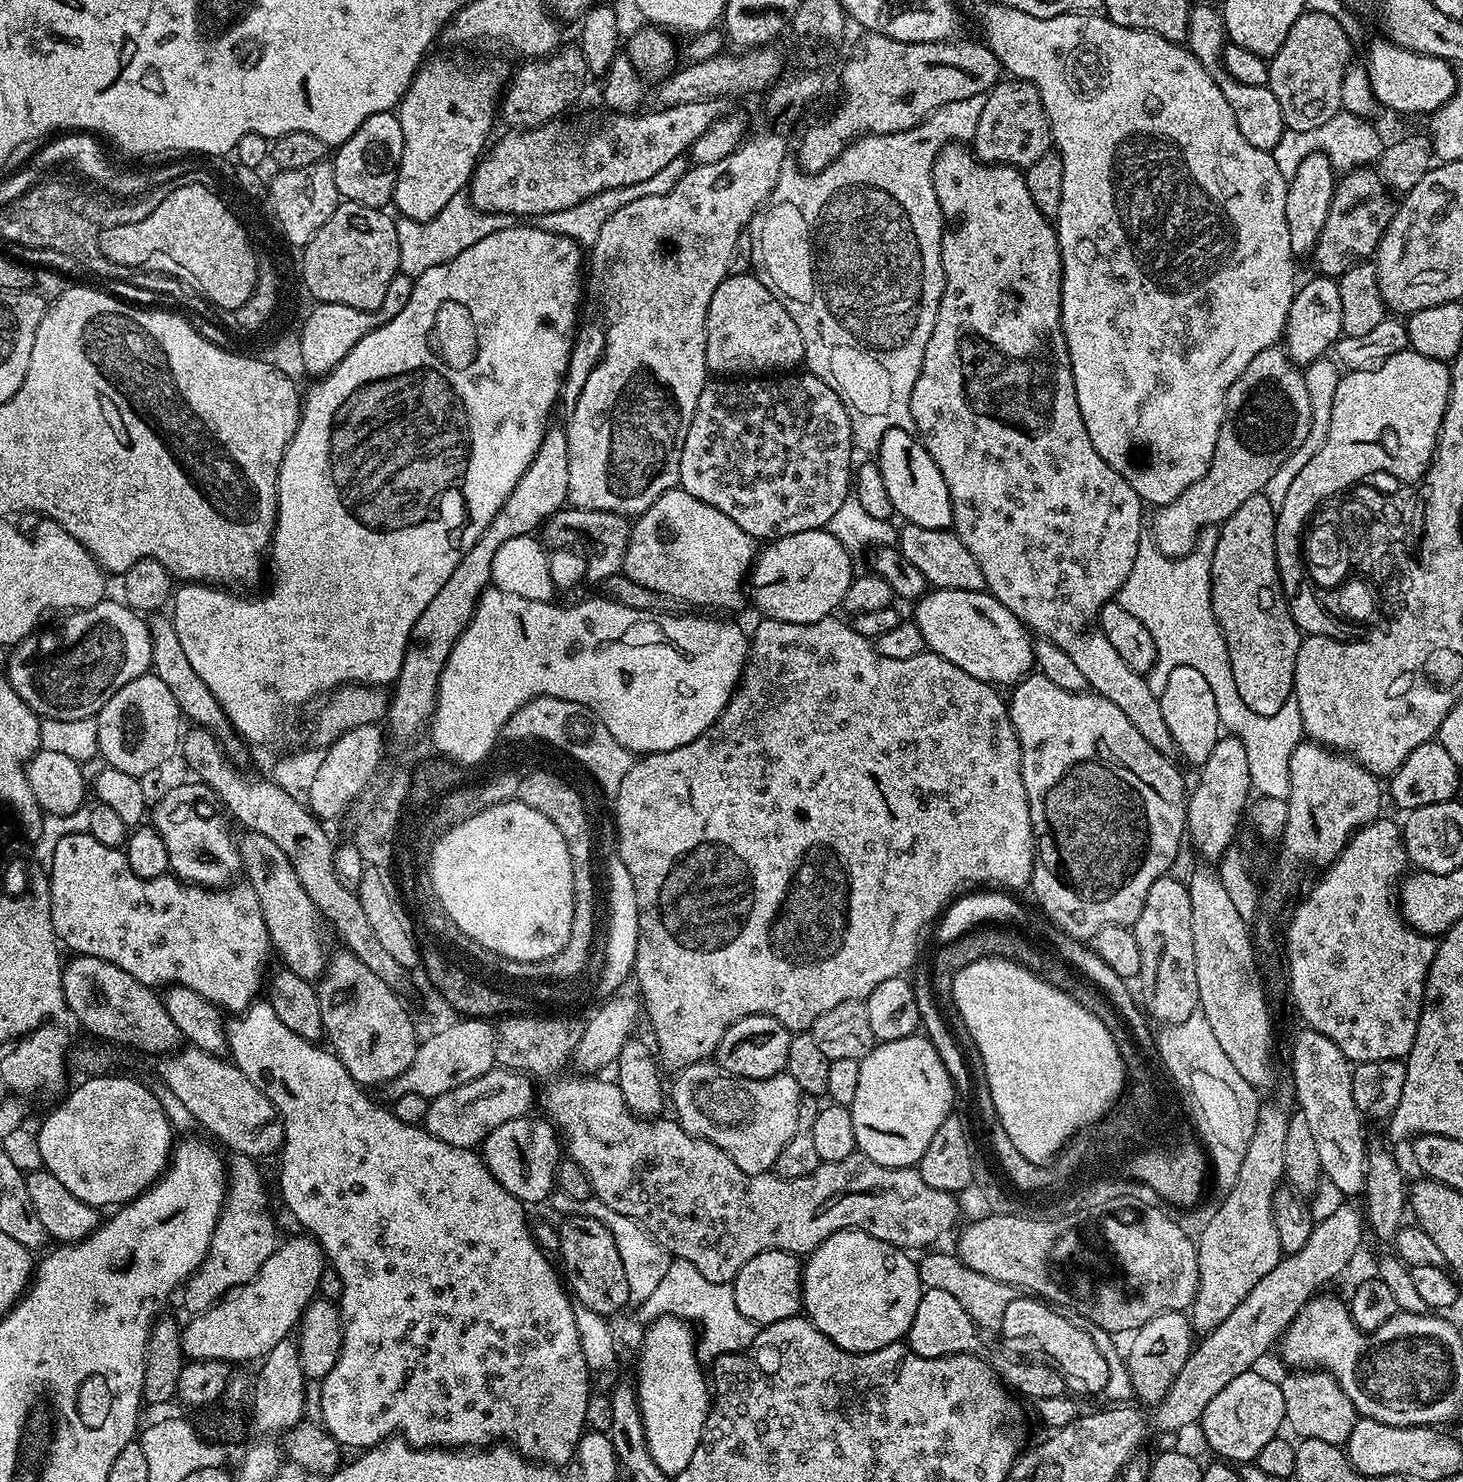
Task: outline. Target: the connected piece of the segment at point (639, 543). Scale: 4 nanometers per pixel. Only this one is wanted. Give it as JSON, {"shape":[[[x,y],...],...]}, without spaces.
{"shape":[[[677,486],[666,490],[666,494],[659,496],[644,512],[635,517],[632,524],[632,537],[626,546],[622,571],[625,576],[630,576],[634,582],[646,586],[646,590],[654,590],[658,594],[670,594],[684,606],[697,604],[700,607],[697,609],[700,610],[712,610],[708,608],[740,608],[743,606],[744,600],[746,604],[746,581],[749,579],[752,565],[757,555],[757,541],[750,534],[746,534],[742,530],[742,526],[738,526],[738,522],[734,522],[734,518],[726,518],[726,514],[722,514],[722,510],[714,510],[714,506],[710,506],[706,502],[694,498],[694,494],[686,494],[684,488]]]}

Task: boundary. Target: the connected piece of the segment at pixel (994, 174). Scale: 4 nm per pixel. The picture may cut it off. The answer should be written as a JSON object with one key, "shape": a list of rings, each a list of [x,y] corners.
{"shape":[[[953,142],[943,148],[932,167],[932,177],[934,178],[934,194],[938,194],[938,206],[944,219],[944,233],[942,234],[944,293],[942,294],[942,302],[938,306],[938,318],[934,322],[934,334],[930,334],[930,342],[926,342],[926,354],[922,358],[922,370],[918,374],[918,382],[914,382],[914,390],[910,398],[910,410],[912,412],[912,424],[914,425],[915,435],[930,454],[930,458],[934,458],[938,470],[942,470],[942,478],[946,478],[946,490],[950,490],[950,498],[952,499],[952,528],[955,531],[956,537],[962,542],[962,546],[966,546],[966,550],[970,550],[970,554],[974,554],[974,558],[982,570],[985,589],[991,592],[994,598],[998,598],[998,602],[1002,602],[1002,606],[1006,606],[1006,610],[1010,610],[1010,614],[1017,616],[1024,623],[1025,628],[1031,630],[1037,637],[1054,642],[1054,646],[1060,647],[1061,650],[1066,650],[1066,655],[1074,662],[1074,666],[1078,666],[1078,671],[1085,676],[1088,688],[1095,692],[1097,696],[1114,702],[1114,706],[1118,706],[1118,710],[1122,710],[1122,714],[1126,714],[1126,718],[1130,718],[1130,723],[1134,726],[1134,730],[1138,730],[1138,734],[1142,734],[1142,738],[1146,738],[1146,742],[1150,742],[1150,746],[1154,746],[1154,750],[1158,750],[1163,756],[1171,757],[1176,752],[1176,743],[1174,738],[1170,738],[1170,730],[1167,729],[1166,722],[1162,719],[1162,706],[1160,705],[1157,689],[1155,687],[1152,689],[1144,681],[1147,679],[1141,673],[1130,670],[1130,666],[1126,666],[1126,662],[1122,662],[1122,657],[1118,654],[1118,650],[1114,650],[1114,646],[1110,646],[1110,638],[1106,638],[1106,634],[1100,628],[1100,611],[1102,606],[1109,603],[1119,593],[1120,587],[1126,582],[1126,578],[1130,578],[1130,570],[1134,570],[1134,558],[1138,558],[1138,546],[1142,539],[1140,523],[1143,520],[1145,523],[1146,512],[1144,516],[1144,511],[1146,511],[1146,508],[1140,496],[1134,490],[1134,486],[1130,486],[1130,482],[1126,482],[1126,478],[1122,478],[1122,474],[1114,471],[1106,462],[1106,458],[1102,458],[1102,454],[1098,454],[1098,450],[1094,450],[1094,442],[1090,442],[1090,434],[1086,434],[1086,422],[1082,422],[1082,410],[1078,410],[1078,398],[1074,390],[1074,374],[1070,366],[1066,338],[1060,325],[1062,258],[1060,257],[1060,247],[1058,246],[1058,238],[1056,237],[1053,221],[1049,217],[1044,216],[1042,210],[1038,210],[1038,206],[1034,206],[1034,198],[1030,198],[1030,190],[1026,190],[1026,182],[1021,169],[1013,168],[1010,164],[982,164],[976,159],[971,147],[965,146],[963,143]]]}

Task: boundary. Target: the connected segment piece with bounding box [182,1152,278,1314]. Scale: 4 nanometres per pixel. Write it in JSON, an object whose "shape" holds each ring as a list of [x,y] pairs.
{"shape":[[[232,1152],[227,1157],[228,1191],[224,1208],[220,1211],[206,1258],[182,1288],[184,1304],[189,1308],[189,1313],[205,1312],[221,1297],[256,1279],[262,1264],[278,1247],[276,1224],[268,1213],[268,1192],[264,1189],[264,1180],[256,1164],[253,1157],[241,1152]]]}

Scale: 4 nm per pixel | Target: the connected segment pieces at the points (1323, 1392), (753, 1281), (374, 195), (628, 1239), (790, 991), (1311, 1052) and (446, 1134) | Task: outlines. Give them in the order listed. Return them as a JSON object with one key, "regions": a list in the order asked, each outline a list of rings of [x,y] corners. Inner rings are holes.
{"regions":[[[[1292,1370],[1285,1380],[1279,1381],[1282,1390],[1282,1398],[1284,1399],[1284,1419],[1287,1427],[1293,1428],[1297,1432],[1297,1437],[1305,1440],[1317,1440],[1318,1442],[1330,1442],[1341,1446],[1347,1445],[1350,1438],[1350,1430],[1354,1430],[1358,1413],[1354,1402],[1350,1402],[1350,1398],[1346,1398],[1346,1394],[1342,1390],[1342,1386],[1338,1386],[1338,1382],[1326,1370]]],[[[770,1250],[750,1258],[742,1270],[738,1270],[731,1286],[734,1290],[734,1302],[738,1302],[738,1310],[746,1314],[758,1326],[773,1324],[797,1315],[802,1308],[800,1283],[804,1277],[802,1260],[797,1253]]],[[[395,111],[370,114],[344,144],[335,149],[330,163],[334,170],[334,182],[344,200],[353,200],[362,206],[384,208],[392,204],[392,191],[398,178],[398,166],[402,158],[402,126]]],[[[555,1191],[550,1198],[550,1205],[560,1212],[559,1215],[575,1215],[580,1213],[594,1217],[595,1220],[602,1221],[604,1225],[614,1235],[614,1242],[618,1247],[619,1257],[622,1258],[622,1266],[626,1275],[628,1302],[631,1307],[638,1308],[646,1298],[650,1298],[651,1292],[662,1282],[663,1275],[669,1269],[673,1257],[653,1238],[644,1227],[639,1226],[632,1218],[627,1218],[624,1214],[610,1210],[601,1199],[592,1197],[583,1201],[578,1201]]],[[[764,618],[764,619],[761,619],[761,621],[762,621],[762,622],[761,622],[761,624],[760,624],[760,625],[758,625],[758,626],[757,626],[757,628],[756,628],[756,633],[755,633],[755,632],[754,632],[754,631],[753,631],[753,632],[752,632],[752,633],[751,633],[751,636],[750,636],[750,643],[749,643],[749,646],[748,646],[748,661],[746,661],[746,663],[744,663],[744,673],[743,673],[743,674],[742,674],[742,675],[740,675],[740,682],[739,682],[739,685],[738,685],[738,687],[737,687],[737,689],[736,689],[736,691],[735,691],[735,692],[733,692],[733,693],[732,693],[732,697],[731,697],[731,698],[730,698],[730,702],[729,702],[729,703],[728,703],[728,704],[727,704],[727,706],[725,706],[725,707],[724,707],[724,713],[722,713],[722,715],[720,715],[720,716],[719,716],[719,717],[718,717],[718,718],[717,718],[717,720],[715,720],[715,722],[714,722],[714,723],[713,723],[713,724],[711,724],[711,725],[710,725],[710,726],[709,726],[709,727],[708,727],[708,729],[706,729],[706,731],[705,731],[705,732],[703,732],[703,734],[701,734],[701,735],[700,735],[700,736],[699,736],[699,737],[698,737],[698,738],[694,738],[694,742],[686,742],[686,746],[678,746],[678,747],[677,747],[677,748],[675,748],[675,749],[674,749],[674,750],[666,750],[666,751],[665,751],[665,752],[649,752],[649,753],[647,753],[647,754],[644,754],[644,755],[641,755],[641,756],[640,756],[640,757],[639,757],[639,759],[637,759],[637,760],[636,760],[636,761],[635,761],[635,762],[633,762],[633,763],[632,763],[632,765],[631,765],[631,766],[630,766],[630,770],[626,770],[626,778],[622,778],[622,786],[618,786],[618,790],[617,790],[617,798],[616,798],[616,800],[615,800],[615,801],[614,801],[614,807],[616,807],[616,814],[615,814],[615,813],[614,813],[614,823],[615,823],[615,832],[616,832],[616,848],[617,848],[617,850],[618,850],[618,851],[619,851],[619,852],[620,852],[620,856],[621,856],[621,858],[622,858],[622,862],[624,862],[624,863],[625,863],[625,864],[626,864],[626,868],[627,868],[627,869],[628,869],[628,870],[630,870],[630,882],[631,882],[631,883],[632,883],[632,885],[633,885],[633,886],[634,886],[634,894],[635,894],[635,895],[636,895],[636,901],[637,901],[637,902],[638,902],[638,918],[639,918],[639,919],[640,919],[640,937],[639,937],[639,938],[638,938],[638,944],[637,944],[637,950],[636,950],[636,957],[635,957],[635,958],[634,958],[634,966],[633,966],[633,967],[632,967],[632,970],[633,970],[633,973],[634,973],[634,984],[635,984],[635,980],[636,980],[636,984],[637,984],[637,986],[638,986],[638,987],[640,987],[640,992],[639,992],[639,991],[638,991],[638,996],[639,996],[639,999],[640,999],[640,1000],[641,1000],[641,1001],[642,1001],[642,1012],[643,1012],[643,1015],[644,1015],[644,1016],[645,1016],[645,1017],[646,1017],[646,1016],[647,1016],[647,1015],[648,1015],[648,1024],[649,1024],[649,1026],[650,1026],[650,1027],[652,1027],[652,1036],[653,1036],[653,1038],[654,1038],[654,1039],[656,1039],[656,1044],[655,1044],[655,1043],[654,1043],[654,1048],[655,1048],[655,1051],[656,1051],[656,1052],[657,1052],[657,1053],[658,1053],[658,1056],[659,1056],[659,1059],[660,1059],[660,1060],[661,1060],[661,1061],[663,1061],[663,1063],[664,1063],[664,1060],[665,1060],[665,1062],[666,1062],[666,1063],[668,1063],[668,1064],[669,1064],[669,1066],[670,1066],[670,1067],[672,1067],[672,1070],[679,1070],[679,1069],[681,1069],[681,1068],[685,1068],[685,1066],[686,1066],[686,1065],[687,1065],[687,1064],[699,1064],[699,1063],[701,1063],[701,1062],[704,1062],[704,1061],[707,1061],[707,1060],[708,1060],[708,1059],[709,1059],[709,1057],[711,1057],[711,1056],[712,1056],[712,1055],[713,1055],[713,1053],[715,1053],[715,1051],[716,1051],[716,1047],[717,1047],[717,1046],[718,1046],[718,1042],[722,1042],[722,1034],[726,1034],[726,1030],[727,1030],[727,1029],[728,1029],[728,1028],[729,1028],[729,1026],[731,1026],[731,1025],[732,1025],[732,1024],[733,1024],[733,1023],[734,1023],[734,1022],[738,1022],[738,1021],[739,1021],[739,1020],[741,1020],[741,1019],[742,1019],[742,1018],[746,1018],[746,1017],[747,1017],[747,1016],[753,1016],[753,1015],[754,1015],[754,1014],[766,1014],[766,1015],[767,1015],[767,1016],[769,1016],[769,1017],[770,1017],[770,1018],[778,1018],[778,1022],[782,1022],[782,1026],[786,1026],[786,1027],[787,1027],[787,1028],[788,1028],[788,1031],[789,1031],[789,1032],[791,1032],[791,1033],[793,1033],[793,1034],[799,1034],[799,1033],[802,1033],[802,1032],[806,1032],[806,1031],[809,1031],[809,1029],[811,1029],[811,1027],[812,1027],[812,1024],[813,1024],[813,1023],[814,1023],[814,1022],[815,1022],[815,1020],[817,1020],[817,1019],[818,1019],[818,1017],[819,1017],[819,1016],[821,1016],[821,1015],[822,1015],[822,1014],[826,1014],[826,1010],[834,1010],[834,1006],[838,1006],[838,1005],[839,1005],[839,1004],[841,1004],[841,1003],[842,1003],[842,1002],[850,1002],[850,1001],[851,1001],[851,1000],[863,1000],[863,1001],[865,1001],[865,1000],[867,1000],[867,998],[868,998],[868,996],[869,996],[869,995],[870,995],[870,994],[871,994],[871,992],[872,992],[872,991],[873,991],[873,990],[874,990],[874,986],[878,986],[878,985],[880,985],[880,983],[882,983],[882,982],[886,982],[886,978],[894,978],[894,977],[895,977],[895,976],[904,976],[904,975],[905,975],[905,973],[907,973],[907,971],[906,971],[906,970],[907,970],[907,968],[908,968],[908,967],[910,967],[910,966],[911,966],[911,964],[912,964],[912,963],[914,963],[914,962],[915,962],[915,960],[916,960],[916,955],[918,955],[918,954],[919,954],[919,952],[920,952],[920,935],[922,935],[922,934],[923,934],[923,932],[924,932],[924,931],[926,931],[926,930],[927,930],[927,928],[928,928],[928,927],[929,927],[929,929],[931,929],[931,928],[932,928],[932,927],[933,927],[933,925],[935,925],[935,924],[936,924],[936,923],[937,923],[937,921],[939,921],[939,920],[940,920],[940,918],[941,918],[941,915],[942,915],[942,913],[943,913],[943,911],[944,911],[944,909],[945,909],[945,907],[946,907],[946,906],[947,906],[947,905],[949,905],[949,904],[951,904],[951,903],[952,903],[952,901],[953,901],[953,900],[955,900],[955,899],[956,899],[956,897],[957,897],[957,896],[959,896],[959,895],[961,895],[961,892],[962,892],[962,887],[961,887],[961,888],[960,888],[960,884],[968,884],[968,885],[964,885],[964,886],[991,886],[991,887],[992,887],[992,888],[993,888],[993,889],[996,889],[996,890],[1016,890],[1016,889],[1012,889],[1012,888],[1024,888],[1024,889],[1027,889],[1027,888],[1028,888],[1028,887],[1029,887],[1029,885],[1031,885],[1031,883],[1032,883],[1032,871],[1033,871],[1033,870],[1034,870],[1034,862],[1035,862],[1035,861],[1036,861],[1036,841],[1035,841],[1035,839],[1034,839],[1034,837],[1033,837],[1033,834],[1032,834],[1032,823],[1031,823],[1031,822],[1030,822],[1030,802],[1029,802],[1029,801],[1028,801],[1028,799],[1027,799],[1027,798],[1026,798],[1026,786],[1022,786],[1022,758],[1021,758],[1021,757],[1020,757],[1020,747],[1019,747],[1019,746],[1018,746],[1018,734],[1017,734],[1017,733],[1016,733],[1016,731],[1015,731],[1015,730],[1014,730],[1014,726],[1013,726],[1013,725],[1012,725],[1012,723],[1011,723],[1011,722],[1010,722],[1010,718],[1009,718],[1009,717],[1008,717],[1008,706],[1007,706],[1007,703],[1006,703],[1006,700],[1005,700],[1005,697],[1004,697],[1004,696],[1003,696],[1003,695],[1002,695],[1002,696],[1001,696],[1001,697],[1000,697],[1000,696],[999,696],[999,694],[998,694],[998,693],[996,693],[996,692],[999,692],[999,691],[997,691],[997,689],[996,689],[996,688],[995,688],[995,687],[993,687],[993,685],[990,685],[990,684],[987,684],[987,683],[986,683],[986,682],[982,682],[982,681],[981,681],[981,680],[979,680],[979,679],[978,679],[978,678],[974,678],[974,677],[973,677],[973,676],[971,676],[971,675],[970,675],[970,674],[966,674],[966,670],[962,670],[962,669],[961,669],[961,668],[959,668],[959,667],[958,667],[958,666],[954,666],[954,662],[950,662],[950,661],[949,661],[949,660],[948,660],[948,659],[946,659],[946,657],[945,657],[945,656],[940,656],[940,655],[939,655],[939,654],[937,654],[937,652],[929,652],[929,651],[927,651],[927,650],[925,650],[925,651],[922,651],[922,652],[920,652],[920,653],[919,653],[919,654],[918,654],[918,655],[917,655],[917,656],[915,656],[915,657],[914,657],[914,658],[886,658],[886,657],[885,657],[885,656],[883,656],[883,655],[882,655],[882,654],[881,654],[881,652],[879,652],[879,650],[877,650],[877,648],[876,648],[876,645],[875,645],[875,643],[873,643],[873,641],[872,641],[872,640],[871,640],[871,639],[869,639],[869,637],[867,637],[867,636],[863,636],[863,635],[862,635],[862,634],[858,634],[858,630],[854,630],[854,629],[853,629],[853,628],[852,628],[852,626],[851,626],[851,623],[848,623],[848,622],[845,622],[845,621],[844,621],[844,624],[843,624],[843,622],[842,622],[842,621],[840,621],[840,620],[836,620],[836,619],[837,619],[837,618],[829,618],[829,619],[826,619],[826,620],[819,620],[819,621],[818,621],[818,622],[806,622],[806,623],[805,623],[805,624],[803,624],[803,623],[802,623],[802,622],[782,622],[782,621],[781,621],[781,620],[769,620],[769,619],[767,619],[767,618]]],[[[1305,1027],[1303,1031],[1297,1034],[1292,1044],[1294,1100],[1314,1134],[1323,1179],[1336,1187],[1341,1197],[1356,1198],[1364,1191],[1366,1143],[1360,1126],[1362,1113],[1357,1110],[1352,1094],[1353,1065],[1330,1038],[1318,1034],[1313,1028]]],[[[493,1066],[486,1074],[474,1078],[474,1082],[466,1082],[446,1094],[431,1097],[422,1127],[450,1146],[475,1149],[483,1145],[490,1130],[498,1130],[498,1126],[505,1122],[533,1111],[531,1083],[533,1081],[523,1072]]]]}

